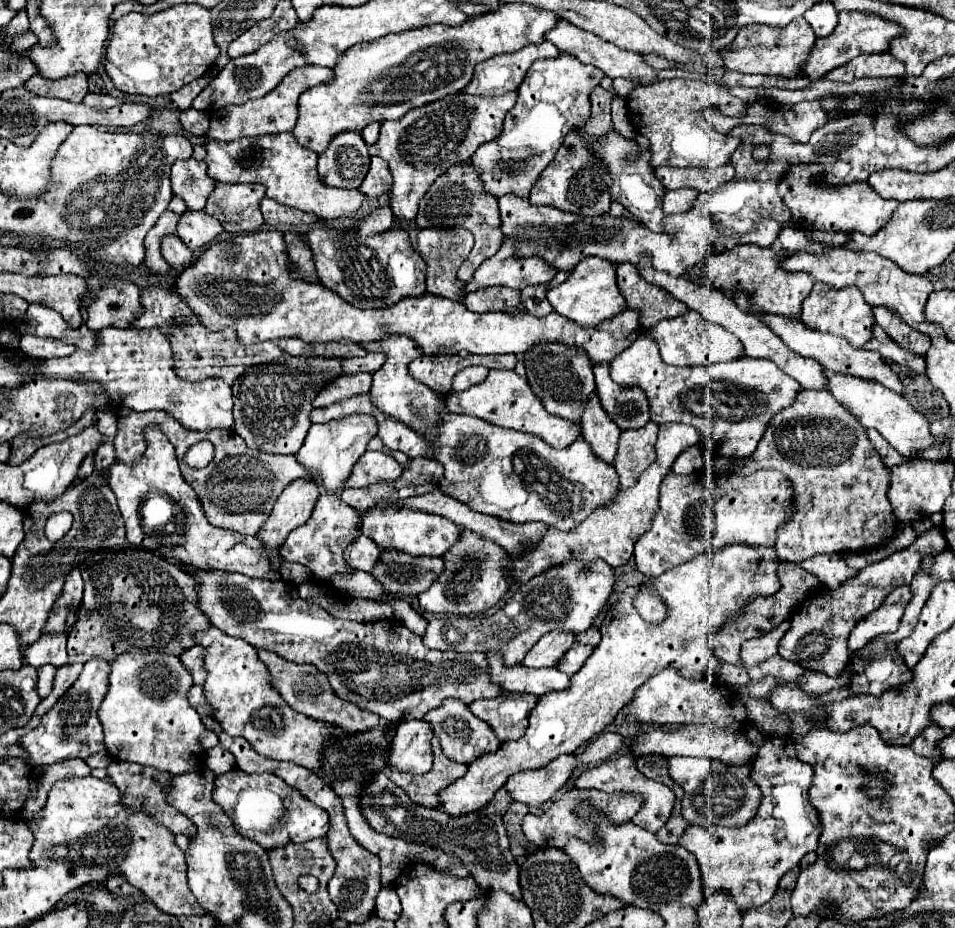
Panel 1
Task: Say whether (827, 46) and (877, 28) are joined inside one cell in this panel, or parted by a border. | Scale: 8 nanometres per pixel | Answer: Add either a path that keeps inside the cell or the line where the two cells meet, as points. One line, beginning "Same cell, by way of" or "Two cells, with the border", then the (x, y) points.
Same cell, by way of (864, 24)

